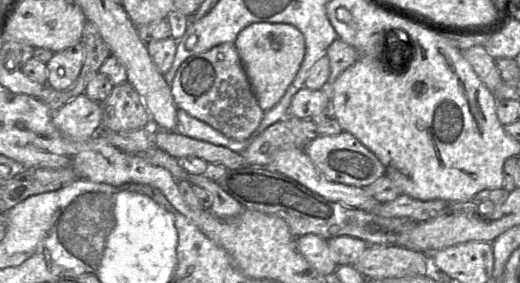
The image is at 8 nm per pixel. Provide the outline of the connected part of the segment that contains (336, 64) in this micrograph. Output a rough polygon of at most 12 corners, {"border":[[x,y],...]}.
{"border":[[336,39],[327,49],[330,75],[321,91],[331,100],[336,79],[358,60]]}

